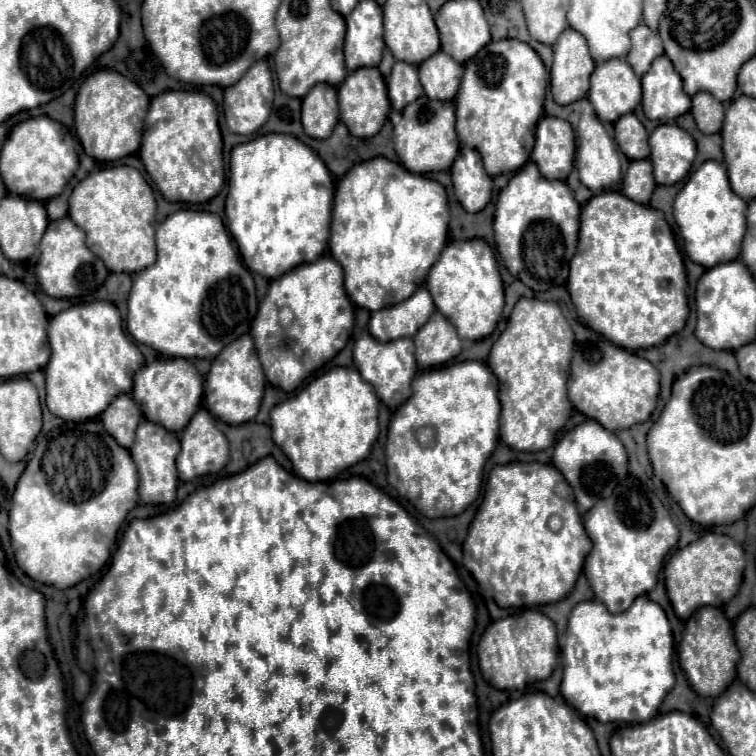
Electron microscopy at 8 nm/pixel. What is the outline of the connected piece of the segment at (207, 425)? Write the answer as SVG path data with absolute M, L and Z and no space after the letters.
M199 409L181 433L181 453L177 455L177 471L181 481L201 475L219 473L227 465L227 437L217 429L217 421L207 409Z

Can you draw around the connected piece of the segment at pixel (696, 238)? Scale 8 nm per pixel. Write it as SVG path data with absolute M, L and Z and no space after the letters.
M705 161L679 191L673 215L679 225L681 237L685 241L685 251L691 261L703 267L715 267L719 263L735 261L741 251L741 241L745 235L745 209L747 201L743 201L727 181L727 169L719 161Z

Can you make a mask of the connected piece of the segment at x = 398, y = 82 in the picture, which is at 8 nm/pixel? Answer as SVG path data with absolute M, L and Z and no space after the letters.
M397 61L387 79L387 89L389 89L391 107L395 111L401 111L405 105L419 99L423 95L423 87L417 77L417 67Z

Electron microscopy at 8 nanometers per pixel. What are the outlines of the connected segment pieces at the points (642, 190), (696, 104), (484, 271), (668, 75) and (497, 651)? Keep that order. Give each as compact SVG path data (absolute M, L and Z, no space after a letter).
M639 159L631 161L625 177L623 177L623 193L631 197L635 203L647 205L653 189L655 189L655 179L653 179L653 169L649 159Z
M697 93L693 97L691 113L695 117L699 131L703 131L705 135L713 135L713 133L721 131L725 107L721 101L715 101L715 97L711 97L711 93Z
M483 239L449 243L427 275L427 289L437 311L455 325L461 339L479 341L495 331L503 311L503 281L493 249Z
M665 55L657 57L643 75L641 105L651 121L673 121L691 107L691 97L683 91L681 77Z
M525 609L519 615L499 619L487 627L479 645L479 667L493 687L497 689L525 689L533 681L543 681L553 673L559 647L555 623L535 609Z

